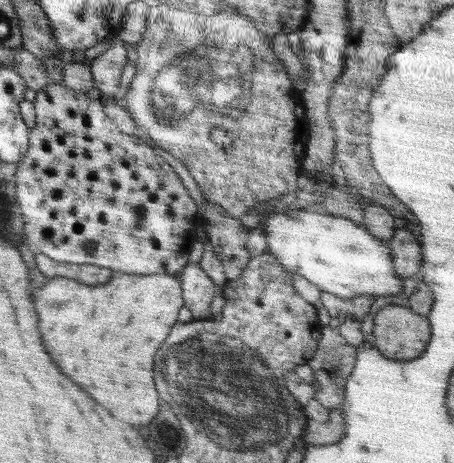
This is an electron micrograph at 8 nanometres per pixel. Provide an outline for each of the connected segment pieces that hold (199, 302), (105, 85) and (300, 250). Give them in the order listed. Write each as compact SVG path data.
M188 263L182 270L180 286L182 288L183 306L192 313L194 319L213 318L210 304L216 292L215 284L199 263Z
M114 35L110 39L110 48L91 64L94 86L105 100L113 99L114 93L119 89L122 70L128 62L126 49L126 44Z
M304 208L294 209L287 214L272 212L264 218L260 225L264 225L265 237L268 243L268 253L278 259L278 264L292 274L300 274L326 290L330 294L349 299L364 294L377 299L379 296L398 295L404 286L404 281L396 275L389 244L383 244L378 238L371 236L364 226L353 220L336 215L322 215Z

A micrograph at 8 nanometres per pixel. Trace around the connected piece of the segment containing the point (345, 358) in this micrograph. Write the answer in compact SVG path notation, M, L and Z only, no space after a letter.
M329 326L323 327L318 348L307 364L312 367L312 372L314 373L313 378L320 385L320 390L316 391L314 398L324 408L333 409L338 407L338 404L342 404L346 380L348 380L348 376L350 376L354 368L358 347L359 345L348 344L348 341L342 337L338 329Z

